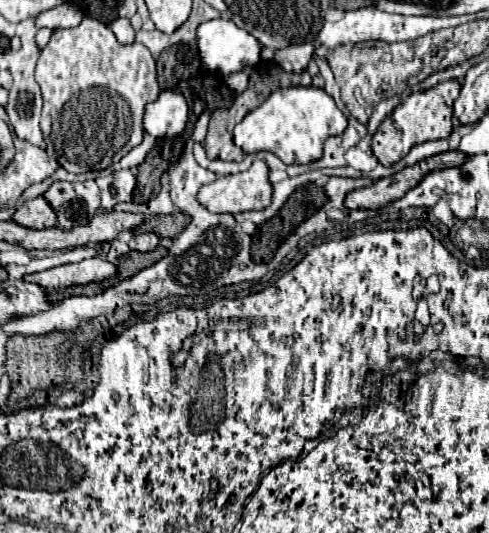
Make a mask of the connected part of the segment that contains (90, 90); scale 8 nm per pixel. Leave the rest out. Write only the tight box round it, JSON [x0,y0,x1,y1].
[35,16,159,174]

